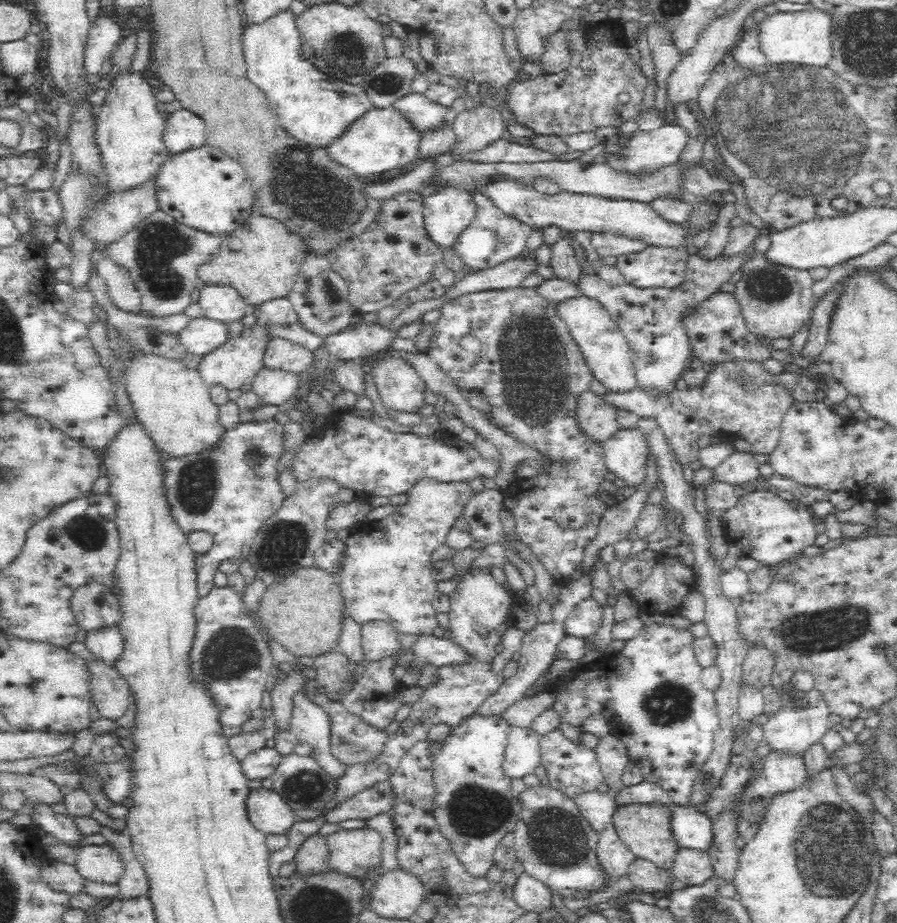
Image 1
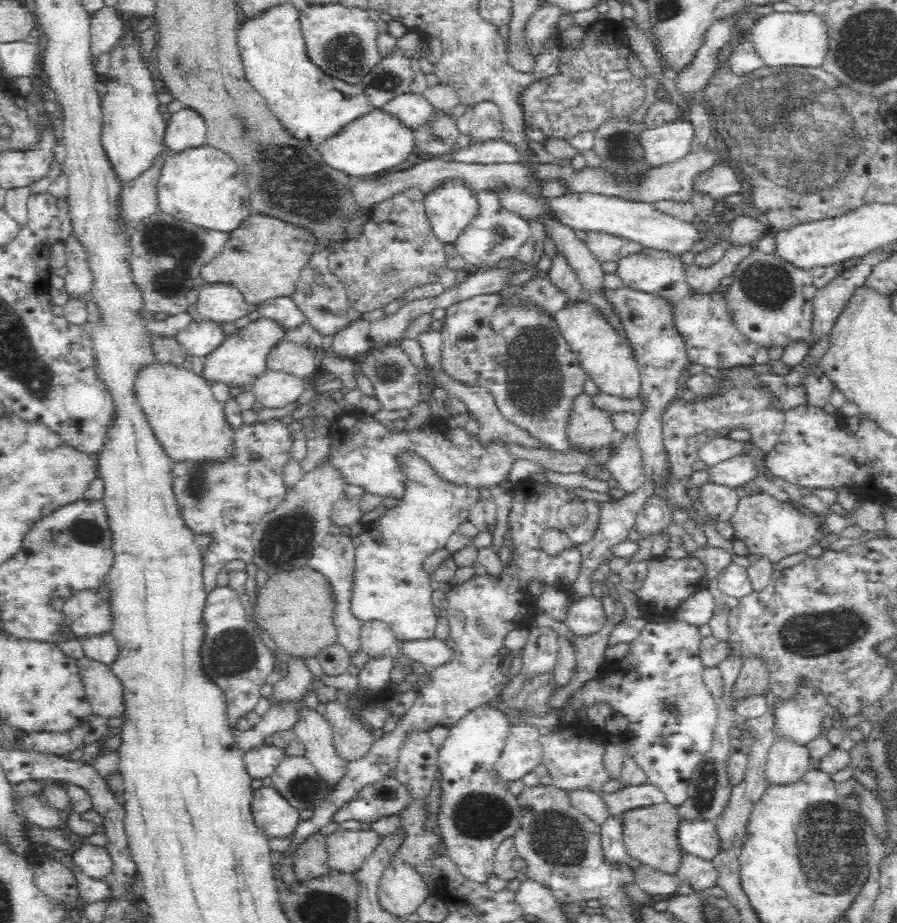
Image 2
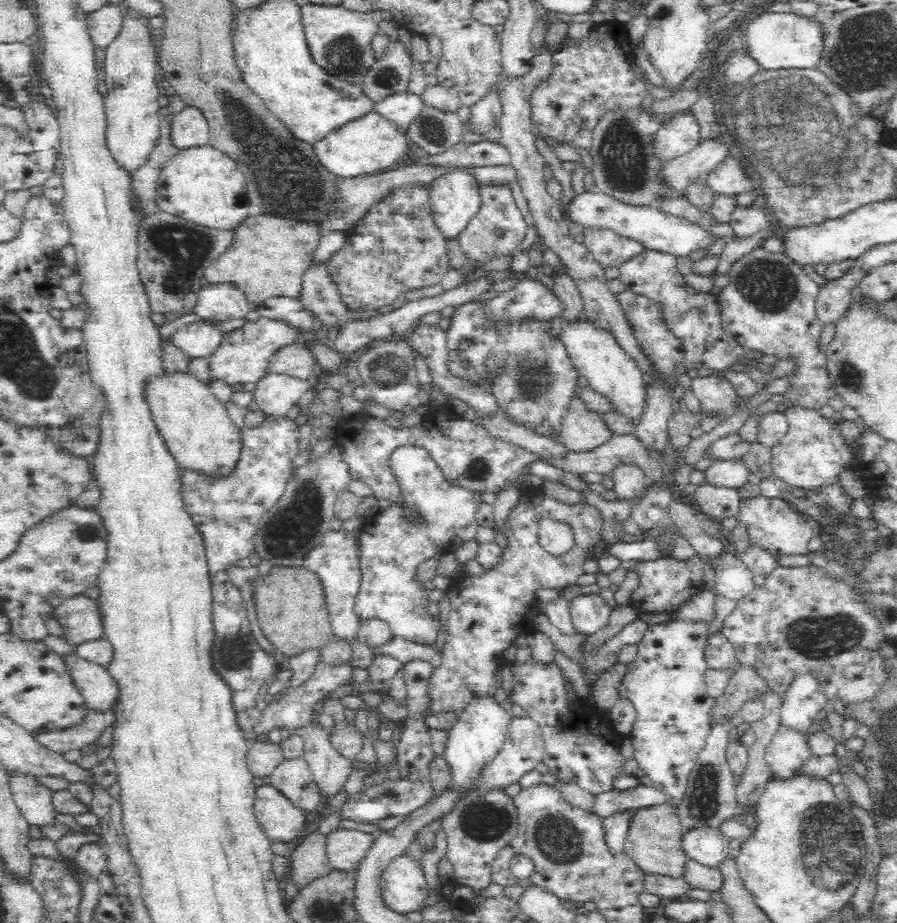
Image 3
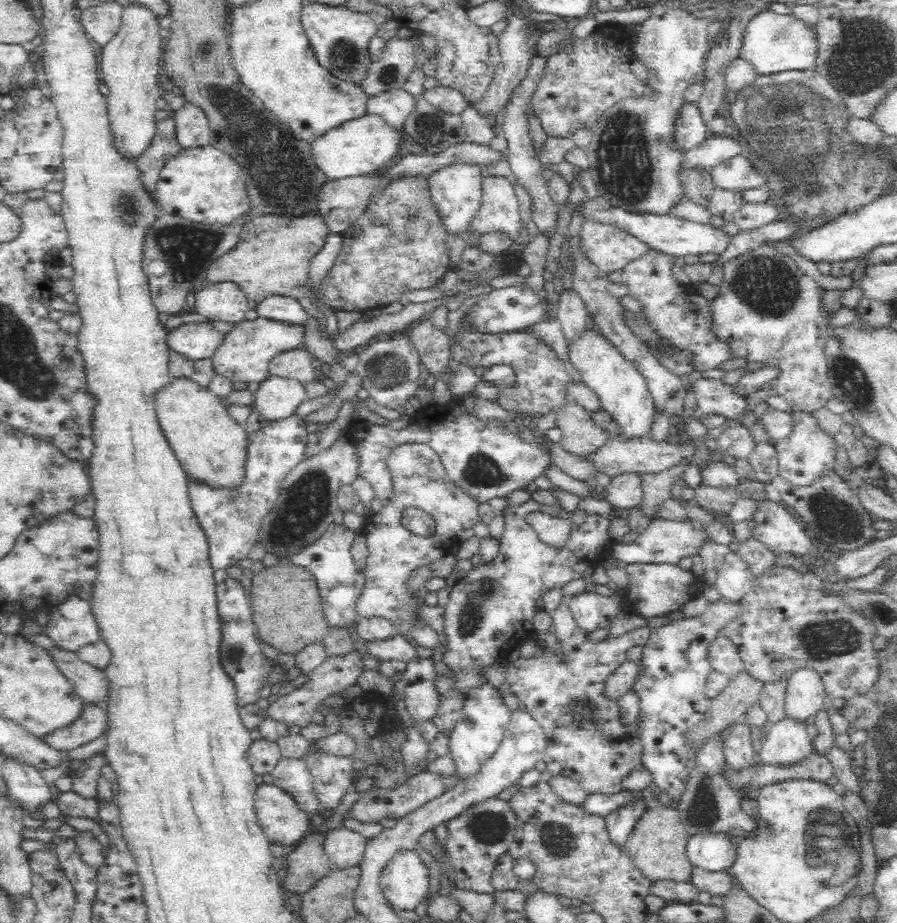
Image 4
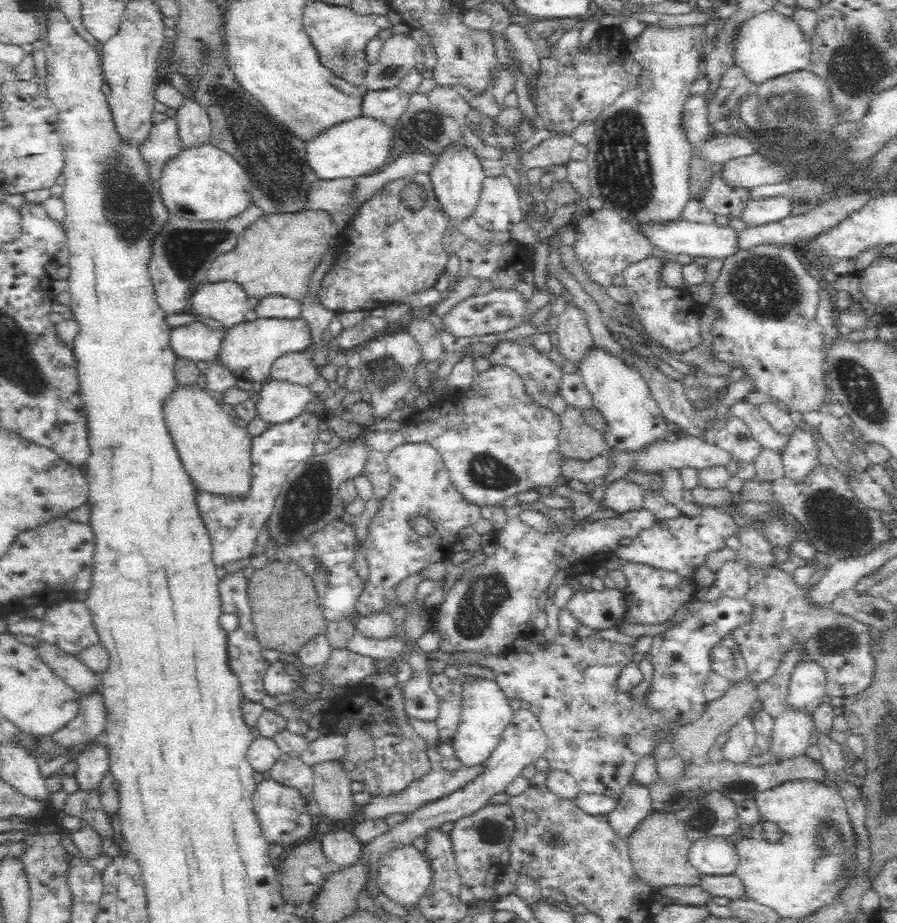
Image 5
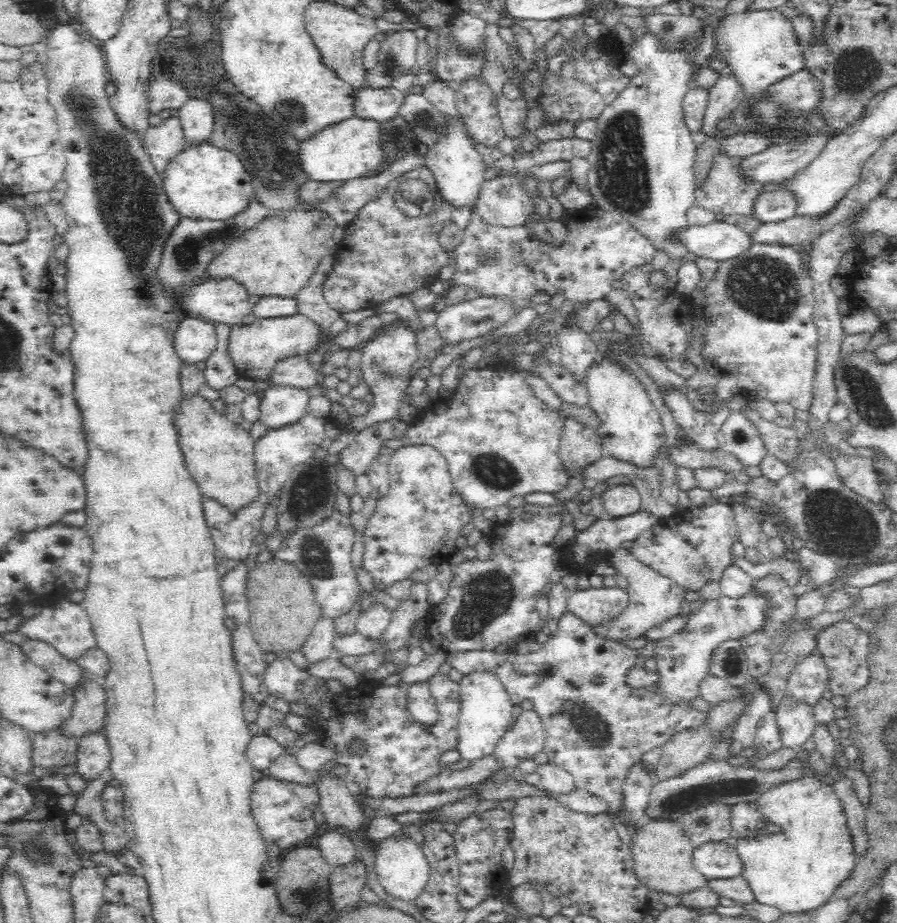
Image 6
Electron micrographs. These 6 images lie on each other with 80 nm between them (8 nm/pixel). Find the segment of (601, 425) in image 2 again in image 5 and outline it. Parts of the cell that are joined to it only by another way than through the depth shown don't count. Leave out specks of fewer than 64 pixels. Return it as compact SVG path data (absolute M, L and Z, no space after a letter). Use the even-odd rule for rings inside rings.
M567 406L560 414L562 430L559 436L559 454L564 460L588 462L594 457L607 454L602 432L584 423L580 411Z

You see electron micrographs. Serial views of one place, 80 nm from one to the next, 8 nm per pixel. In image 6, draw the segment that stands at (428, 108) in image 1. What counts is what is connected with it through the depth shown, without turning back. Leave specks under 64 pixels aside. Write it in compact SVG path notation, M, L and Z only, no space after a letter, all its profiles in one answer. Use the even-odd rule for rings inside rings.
M365 85L352 92L353 117L368 120L388 120L393 118L404 100L402 92L388 86L370 87Z

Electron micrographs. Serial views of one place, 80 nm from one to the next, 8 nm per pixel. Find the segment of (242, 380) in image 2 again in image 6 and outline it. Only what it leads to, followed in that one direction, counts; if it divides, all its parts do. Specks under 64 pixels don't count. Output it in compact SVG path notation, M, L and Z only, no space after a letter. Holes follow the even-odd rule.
M302 313L290 316L277 316L269 319L256 319L252 324L231 325L229 353L236 363L240 377L269 380L274 367L288 357L305 356L319 349L324 341L326 330L316 320Z

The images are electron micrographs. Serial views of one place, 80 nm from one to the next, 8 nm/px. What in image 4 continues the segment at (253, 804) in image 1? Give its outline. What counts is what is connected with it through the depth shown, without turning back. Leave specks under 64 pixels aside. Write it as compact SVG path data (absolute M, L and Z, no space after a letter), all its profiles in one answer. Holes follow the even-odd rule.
M273 782L257 786L254 808L268 841L284 847L301 841L310 830L310 822L316 819L297 803L292 792Z

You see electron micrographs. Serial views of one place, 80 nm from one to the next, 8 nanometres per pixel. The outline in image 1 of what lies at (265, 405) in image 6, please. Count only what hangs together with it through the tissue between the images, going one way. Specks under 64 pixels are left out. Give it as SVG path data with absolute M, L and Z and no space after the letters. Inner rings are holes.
M264 367L251 384L260 404L280 406L284 402L294 401L300 388L300 377L291 372Z

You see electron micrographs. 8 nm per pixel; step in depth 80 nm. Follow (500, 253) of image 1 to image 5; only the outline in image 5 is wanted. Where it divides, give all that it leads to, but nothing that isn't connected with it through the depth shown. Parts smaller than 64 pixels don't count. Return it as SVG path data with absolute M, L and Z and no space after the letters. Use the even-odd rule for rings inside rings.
M486 176L472 218L486 230L511 230L526 217L527 194L518 193L506 177Z

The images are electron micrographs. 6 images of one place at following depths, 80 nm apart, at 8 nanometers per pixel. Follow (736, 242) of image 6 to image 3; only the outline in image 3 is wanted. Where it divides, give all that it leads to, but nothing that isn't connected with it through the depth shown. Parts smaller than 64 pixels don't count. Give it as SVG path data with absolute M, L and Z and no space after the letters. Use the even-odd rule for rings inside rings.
M586 192L580 196L575 196L569 205L567 215L571 223L580 226L609 228L622 236L640 241L646 249L671 254L675 257L688 256L696 250L706 250L710 246L714 248L723 239L708 230L704 230L698 223L691 220L672 216L660 209L654 209L654 207L629 207L608 195L596 192Z

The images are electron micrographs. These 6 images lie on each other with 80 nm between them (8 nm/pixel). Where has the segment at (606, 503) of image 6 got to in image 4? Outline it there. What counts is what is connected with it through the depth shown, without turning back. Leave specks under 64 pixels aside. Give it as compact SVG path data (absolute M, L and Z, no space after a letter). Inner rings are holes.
M636 473L616 476L604 492L606 493L604 500L610 504L612 509L638 508L644 502L644 492Z

